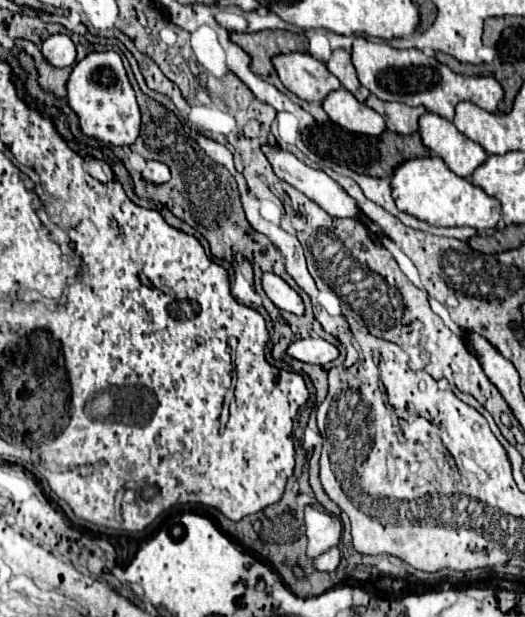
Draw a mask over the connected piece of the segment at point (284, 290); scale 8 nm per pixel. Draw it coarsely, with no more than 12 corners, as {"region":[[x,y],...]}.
{"region":[[265,272],[261,282],[279,310],[301,316],[301,296],[285,280]]}

